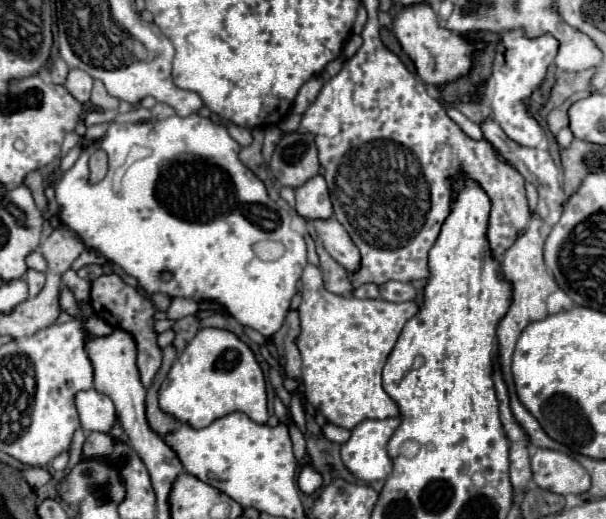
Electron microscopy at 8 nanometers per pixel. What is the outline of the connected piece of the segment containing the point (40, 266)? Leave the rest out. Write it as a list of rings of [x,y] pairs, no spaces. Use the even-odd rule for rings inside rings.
[[[39,249],[33,251],[33,253],[29,253],[25,261],[27,261],[27,265],[29,265],[31,269],[35,269],[35,271],[47,271],[47,261],[43,259],[43,255],[41,255]]]

